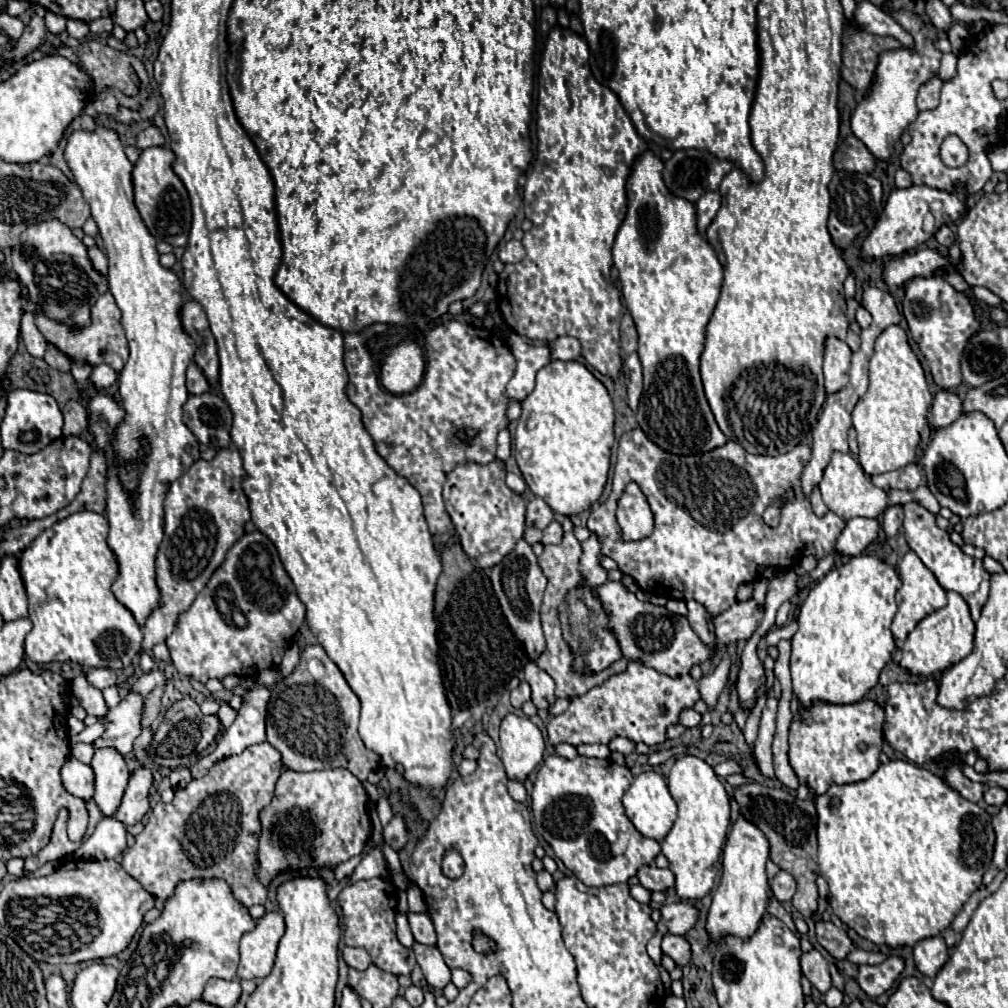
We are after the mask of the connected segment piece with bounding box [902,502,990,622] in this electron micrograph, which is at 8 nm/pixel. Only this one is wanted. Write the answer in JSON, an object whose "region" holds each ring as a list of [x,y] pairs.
{"region":[[[910,502],[910,504],[904,504],[902,508],[904,508],[904,514],[906,514],[904,516],[904,534],[906,534],[906,540],[908,540],[908,546],[932,570],[932,574],[936,576],[936,580],[940,582],[940,586],[944,590],[954,590],[966,600],[966,604],[970,608],[970,614],[972,614],[972,620],[978,622],[980,610],[986,604],[988,590],[990,590],[990,574],[984,570],[982,562],[972,558],[972,556],[966,556],[960,550],[960,546],[952,544],[948,532],[940,530],[936,526],[934,514],[930,514],[924,506],[920,506],[916,502]]]}

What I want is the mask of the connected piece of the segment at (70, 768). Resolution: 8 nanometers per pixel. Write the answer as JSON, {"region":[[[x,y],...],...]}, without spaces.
{"region":[[[68,756],[60,770],[62,786],[72,796],[78,796],[82,800],[92,798],[94,794],[94,772],[88,764],[78,762],[74,756]]]}

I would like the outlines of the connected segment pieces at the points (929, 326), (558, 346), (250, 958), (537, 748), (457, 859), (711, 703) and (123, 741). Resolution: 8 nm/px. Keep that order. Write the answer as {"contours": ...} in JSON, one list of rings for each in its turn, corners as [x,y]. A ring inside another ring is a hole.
{"contours":[[[[940,276],[914,278],[906,288],[902,312],[908,322],[912,338],[916,340],[920,352],[928,362],[934,382],[942,390],[956,390],[962,384],[960,354],[964,350],[966,340],[980,328],[980,318],[976,316],[972,300],[966,294],[954,290]]],[[[560,336],[550,344],[552,360],[576,360],[580,356],[580,342],[572,336]]],[[[266,912],[252,932],[240,940],[240,966],[236,978],[264,978],[270,974],[276,958],[278,942],[284,934],[284,918],[280,912]]],[[[506,714],[500,724],[502,762],[508,778],[524,782],[544,758],[544,738],[536,724],[516,714]]],[[[450,850],[448,854],[445,854],[442,861],[442,872],[448,878],[460,878],[462,876],[464,862],[456,850]]],[[[722,654],[720,666],[716,666],[716,670],[710,676],[704,676],[700,680],[700,700],[706,702],[708,710],[714,710],[714,706],[716,706],[716,702],[726,686],[728,670],[730,670],[730,656]]],[[[130,694],[126,696],[110,714],[102,718],[104,734],[92,742],[94,748],[112,748],[118,754],[126,756],[132,752],[132,742],[140,734],[140,714],[142,714],[144,696]]]]}

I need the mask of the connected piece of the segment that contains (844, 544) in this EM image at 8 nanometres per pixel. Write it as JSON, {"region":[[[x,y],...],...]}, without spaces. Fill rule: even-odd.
{"region":[[[852,518],[846,522],[846,528],[838,536],[834,552],[840,552],[842,556],[858,556],[870,542],[876,540],[878,532],[878,518]]]}

